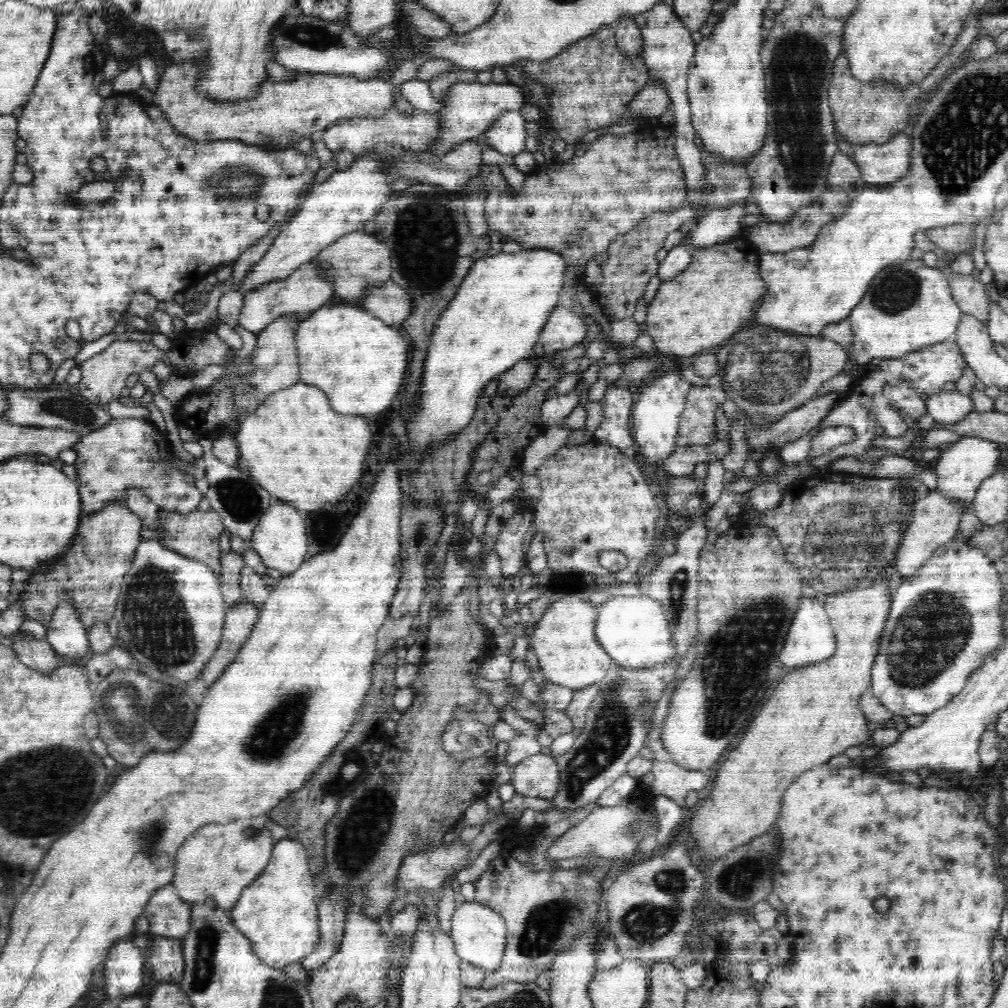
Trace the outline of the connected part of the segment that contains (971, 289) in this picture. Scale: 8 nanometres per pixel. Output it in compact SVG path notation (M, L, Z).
M948 273L950 290L956 304L963 313L968 313L982 321L986 326L989 319L989 302L982 281L974 275Z

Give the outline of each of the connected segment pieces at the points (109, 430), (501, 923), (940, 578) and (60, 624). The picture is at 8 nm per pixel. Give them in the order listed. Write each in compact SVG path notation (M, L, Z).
M138 418L113 419L104 428L98 428L82 436L82 438L71 446L77 454L75 468L77 470L77 482L79 483L79 496L83 506L83 517L98 512L100 508L106 508L112 502L124 502L126 490L137 488L141 490L154 504L170 512L188 514L198 508L202 500L202 492L196 487L194 477L186 475L184 471L172 467L170 460L174 458L172 447L167 435L159 431L150 420Z
M465 901L455 908L449 933L456 954L462 961L485 971L496 970L501 963L506 944L507 926L500 913L476 901Z
M960 538L939 546L916 574L904 579L892 594L890 614L872 666L868 692L879 698L893 715L903 718L930 715L948 706L983 660L1004 644L1004 615L1000 610L1005 593L1003 585L995 561L980 549Z
M61 603L47 624L47 642L52 646L56 654L65 657L66 660L85 662L91 655L89 639L87 628L84 628L77 614L76 609L72 607L72 603Z

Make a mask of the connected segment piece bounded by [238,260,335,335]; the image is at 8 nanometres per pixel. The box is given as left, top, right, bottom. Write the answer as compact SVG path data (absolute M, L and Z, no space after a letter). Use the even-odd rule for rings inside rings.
M314 260L308 261L301 264L285 279L260 285L257 289L246 293L243 296L243 307L241 308L238 324L257 335L273 320L280 317L294 317L296 321L300 322L315 310L329 304L334 293L332 283L322 277L322 269L316 267Z

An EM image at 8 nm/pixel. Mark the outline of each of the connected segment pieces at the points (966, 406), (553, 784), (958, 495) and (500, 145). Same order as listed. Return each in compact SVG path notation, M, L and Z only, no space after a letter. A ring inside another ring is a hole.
M956 388L936 392L926 399L926 413L932 416L937 425L961 422L973 410L974 403L970 397L960 393Z
M538 753L513 768L510 782L518 794L551 800L559 787L560 769L552 755Z
M962 436L948 449L940 452L937 458L936 468L933 469L937 476L936 490L944 496L951 497L952 500L959 500L963 506L972 504L982 481L1001 467L998 458L1000 458L998 443L979 436Z
M520 111L504 112L482 136L488 144L504 156L524 152L526 138L525 119Z

